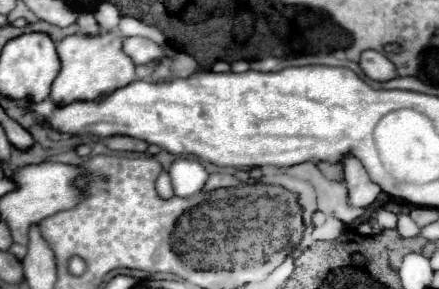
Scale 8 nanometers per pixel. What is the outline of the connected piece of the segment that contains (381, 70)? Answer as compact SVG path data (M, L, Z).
M364 51L360 55L360 67L362 67L364 75L374 81L388 81L388 79L396 77L394 65L380 51Z

